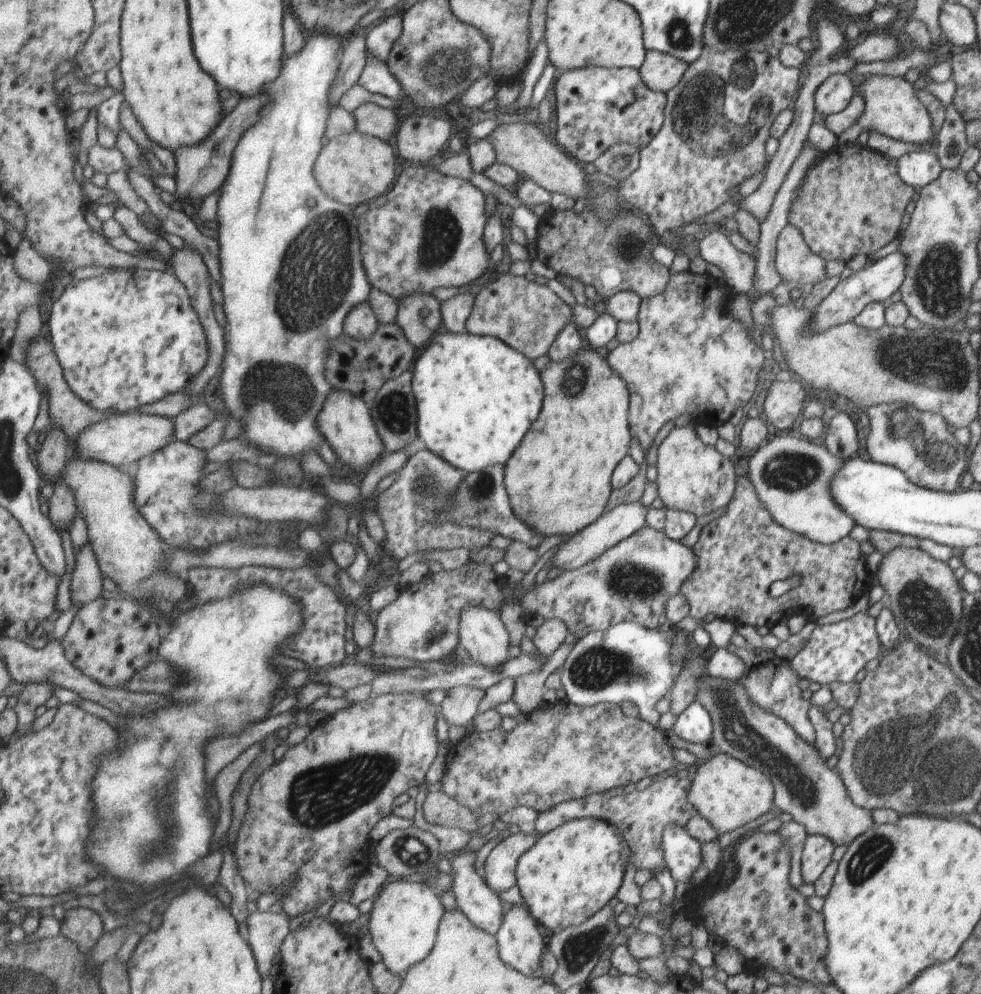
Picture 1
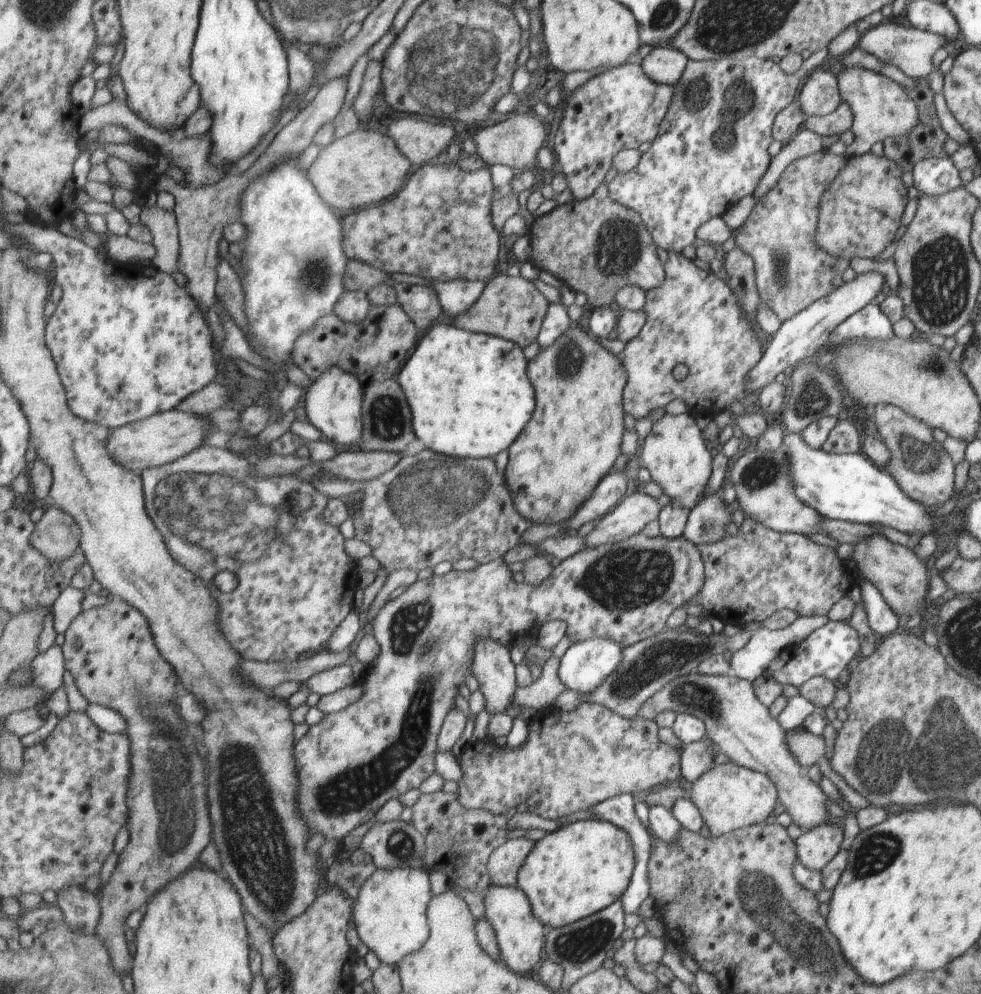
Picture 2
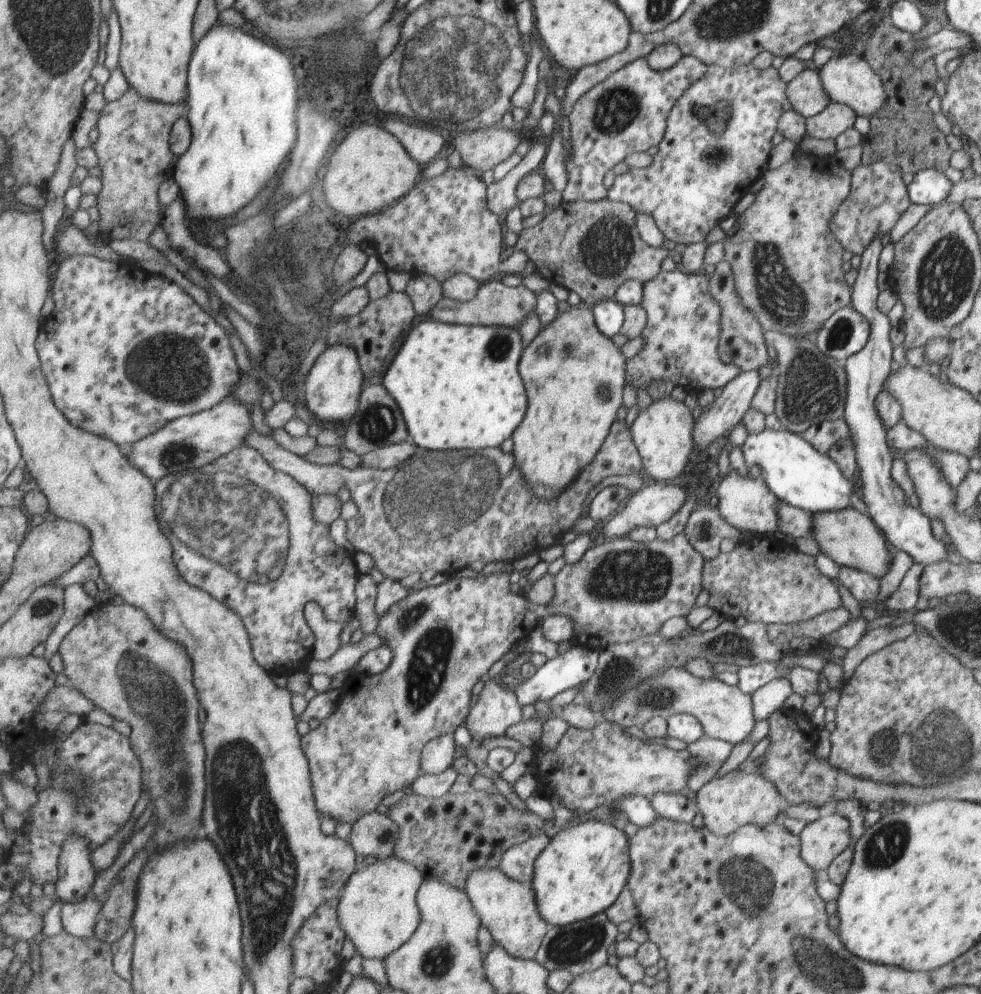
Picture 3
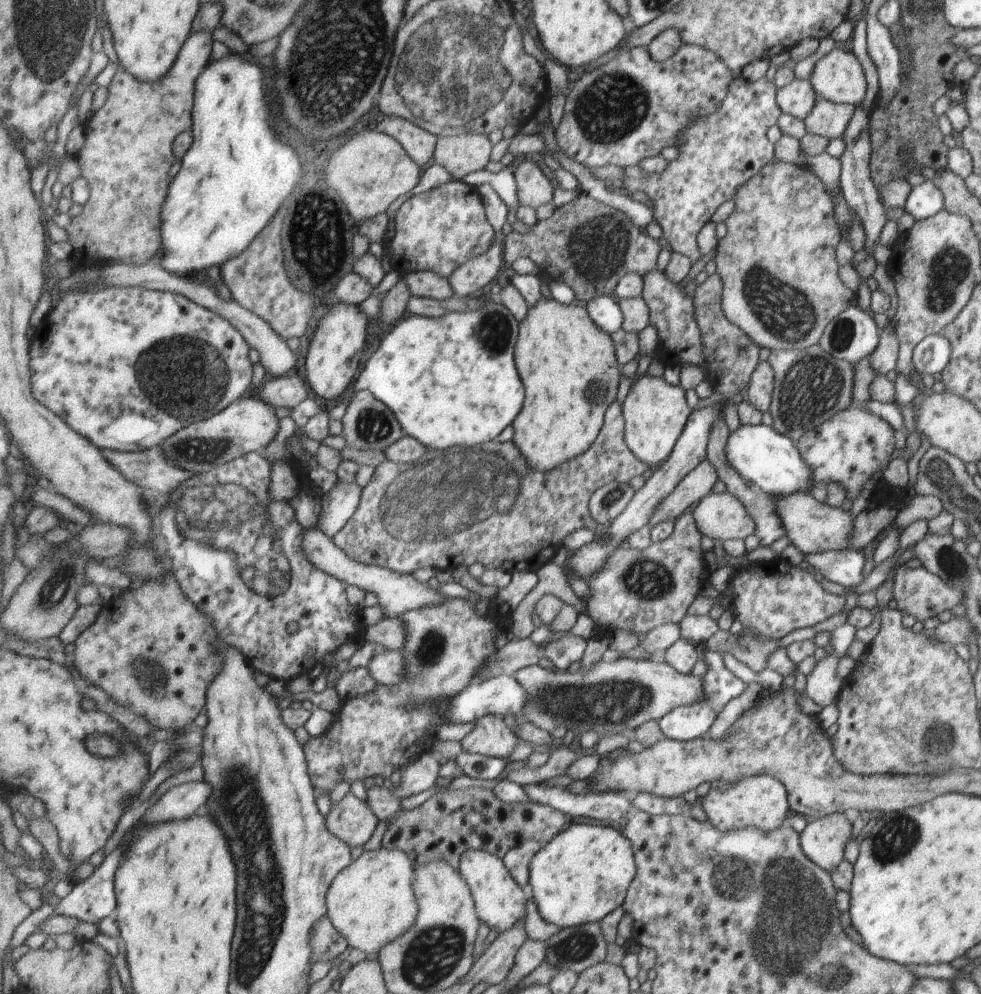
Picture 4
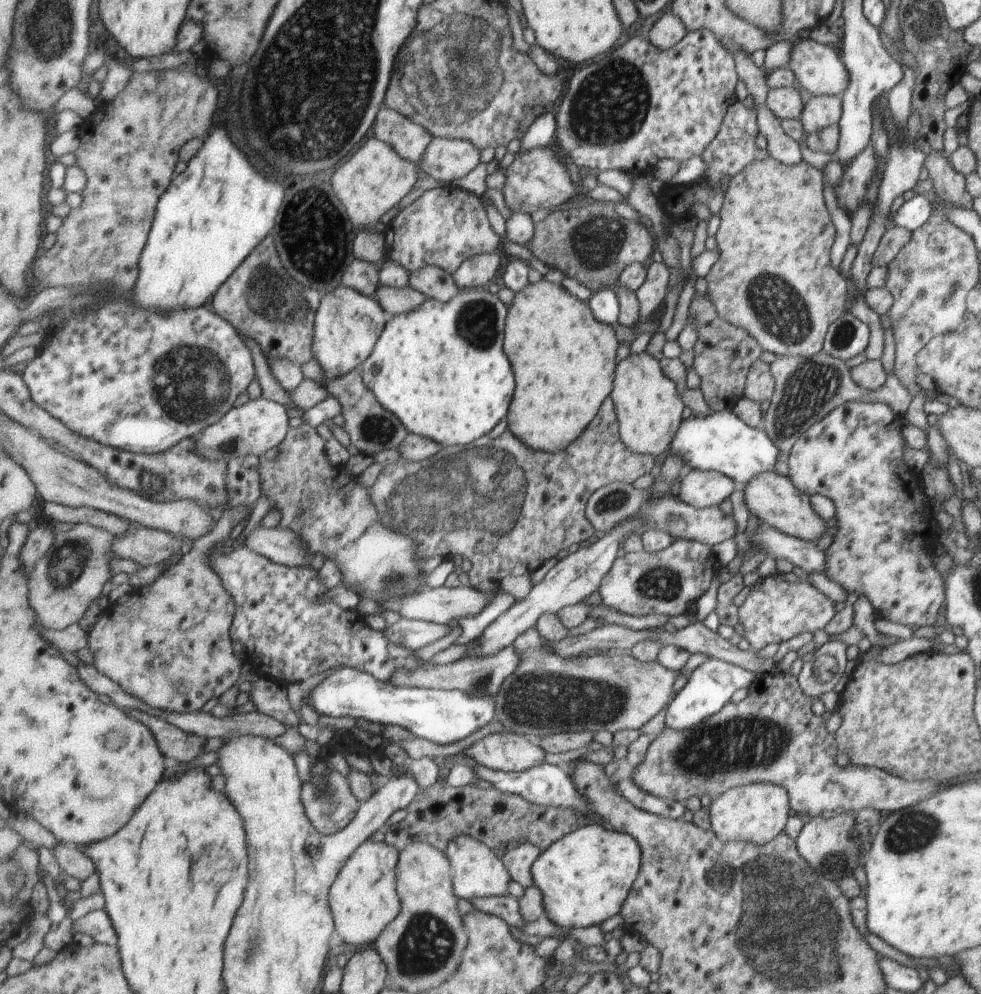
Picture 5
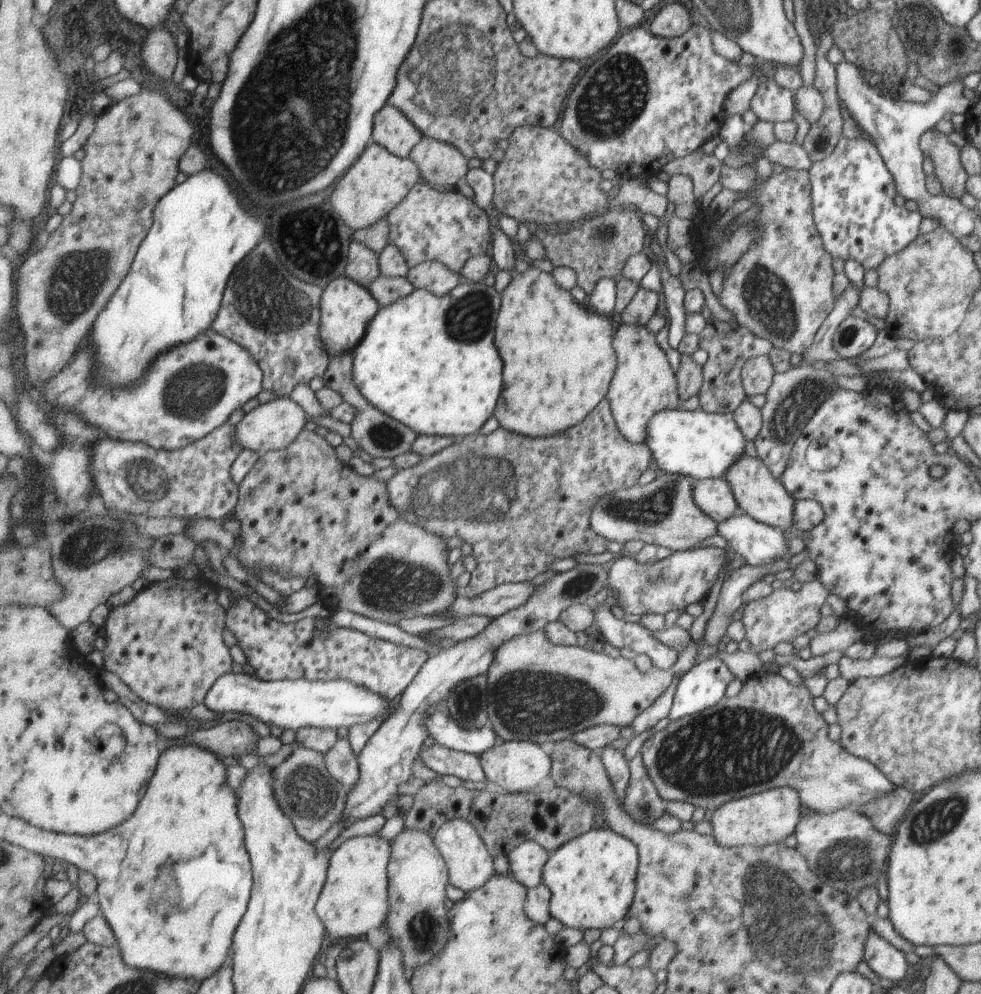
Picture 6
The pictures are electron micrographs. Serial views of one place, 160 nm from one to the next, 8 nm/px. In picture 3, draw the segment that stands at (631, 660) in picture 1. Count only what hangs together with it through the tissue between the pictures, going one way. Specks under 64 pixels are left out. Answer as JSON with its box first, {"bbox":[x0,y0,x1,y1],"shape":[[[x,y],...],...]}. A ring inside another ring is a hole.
{"bbox":[513,644,599,706],"shape":[[[574,644],[565,654],[558,654],[557,657],[547,661],[528,680],[517,680],[513,687],[517,698],[519,698],[519,704],[521,706],[531,706],[535,702],[544,701],[549,703],[549,699],[555,698],[560,692],[587,682],[593,676],[595,668],[597,668],[597,660],[599,660],[598,649]]]}

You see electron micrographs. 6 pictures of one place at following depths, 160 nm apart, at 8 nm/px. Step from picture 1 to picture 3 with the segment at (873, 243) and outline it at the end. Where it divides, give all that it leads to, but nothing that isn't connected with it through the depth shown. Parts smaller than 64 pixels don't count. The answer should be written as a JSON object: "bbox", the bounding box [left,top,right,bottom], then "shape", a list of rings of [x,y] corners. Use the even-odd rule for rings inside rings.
{"bbox":[830,162,910,256],"shape":[[[873,162],[873,164],[859,164],[851,171],[851,189],[846,200],[839,204],[834,216],[830,219],[831,236],[839,245],[843,246],[843,251],[851,252],[853,255],[861,256],[861,252],[871,244],[871,240],[881,238],[885,233],[895,226],[899,216],[905,212],[905,206],[909,206],[910,198],[905,198],[905,186],[901,182],[901,172],[899,168],[891,162]]]}

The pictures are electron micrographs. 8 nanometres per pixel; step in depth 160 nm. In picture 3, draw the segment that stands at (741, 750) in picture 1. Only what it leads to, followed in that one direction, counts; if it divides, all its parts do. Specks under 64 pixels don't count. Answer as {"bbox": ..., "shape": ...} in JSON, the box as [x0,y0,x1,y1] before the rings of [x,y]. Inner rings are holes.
{"bbox":[597,668,756,746],"shape":[[[667,668],[657,676],[641,680],[637,686],[623,692],[597,717],[622,728],[635,726],[640,729],[644,723],[655,717],[666,720],[669,716],[682,713],[689,714],[701,722],[705,737],[723,740],[731,746],[741,743],[751,733],[756,722],[753,718],[751,695],[741,692],[736,685],[723,684],[713,677],[695,677],[684,668]]]}

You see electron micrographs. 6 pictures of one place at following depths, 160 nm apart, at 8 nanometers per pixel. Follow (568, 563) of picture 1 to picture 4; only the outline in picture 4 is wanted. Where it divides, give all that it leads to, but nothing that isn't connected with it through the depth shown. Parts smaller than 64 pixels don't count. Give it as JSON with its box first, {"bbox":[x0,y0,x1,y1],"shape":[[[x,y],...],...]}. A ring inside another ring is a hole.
{"bbox":[649,458,718,528],"shape":[[[705,458],[698,462],[678,483],[669,494],[653,508],[649,516],[649,528],[667,520],[675,520],[695,502],[699,502],[711,492],[711,487],[718,479],[715,469]]]}

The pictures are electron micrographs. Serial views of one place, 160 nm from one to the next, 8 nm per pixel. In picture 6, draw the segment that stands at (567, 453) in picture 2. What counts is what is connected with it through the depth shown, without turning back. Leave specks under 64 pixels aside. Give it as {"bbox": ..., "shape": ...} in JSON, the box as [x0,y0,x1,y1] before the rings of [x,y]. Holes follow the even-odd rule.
{"bbox":[494,265,617,440],"shape":[[[530,265],[522,273],[514,271],[501,293],[503,304],[499,311],[495,344],[499,344],[499,352],[503,352],[505,384],[503,400],[494,416],[499,426],[511,432],[547,440],[548,436],[565,431],[585,419],[604,398],[617,364],[611,348],[611,326],[603,315],[579,306],[569,291],[557,284],[553,271],[545,272]]]}

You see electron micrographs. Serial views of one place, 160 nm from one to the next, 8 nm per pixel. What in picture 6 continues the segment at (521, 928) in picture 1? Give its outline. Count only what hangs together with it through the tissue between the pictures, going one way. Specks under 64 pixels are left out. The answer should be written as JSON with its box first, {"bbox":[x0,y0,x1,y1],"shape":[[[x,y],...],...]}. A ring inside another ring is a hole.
{"bbox":[434,817,495,892],"shape":[[[455,817],[443,823],[437,834],[434,834],[434,843],[446,860],[450,872],[449,884],[453,884],[465,892],[474,891],[485,886],[495,874],[493,853],[476,826],[467,819]]]}

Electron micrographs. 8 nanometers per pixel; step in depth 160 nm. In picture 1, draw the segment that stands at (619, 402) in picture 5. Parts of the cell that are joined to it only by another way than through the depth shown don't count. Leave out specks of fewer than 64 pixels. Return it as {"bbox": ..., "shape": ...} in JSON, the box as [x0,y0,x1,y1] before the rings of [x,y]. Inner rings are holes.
{"bbox":[656,422,735,516],"shape":[[[692,422],[689,426],[673,427],[657,448],[656,456],[656,485],[657,496],[664,504],[665,510],[685,511],[693,516],[705,516],[713,512],[716,508],[726,506],[730,502],[733,494],[733,480],[735,480],[735,470],[733,464],[729,462],[731,458],[723,458],[712,446],[705,446],[695,436],[695,429]]]}

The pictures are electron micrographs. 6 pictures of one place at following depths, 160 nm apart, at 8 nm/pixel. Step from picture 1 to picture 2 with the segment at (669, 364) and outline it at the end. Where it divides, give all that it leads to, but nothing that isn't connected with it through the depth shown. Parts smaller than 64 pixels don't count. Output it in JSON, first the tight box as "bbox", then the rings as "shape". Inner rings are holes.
{"bbox":[619,250,761,419],"shape":[[[669,250],[667,253],[668,260],[662,264],[664,268],[663,282],[659,286],[649,289],[644,294],[645,302],[641,310],[646,314],[646,321],[643,323],[639,334],[627,342],[623,351],[619,353],[619,359],[620,356],[623,355],[624,368],[627,369],[629,374],[626,391],[623,393],[623,408],[626,409],[627,414],[631,414],[634,419],[646,418],[651,410],[659,408],[659,406],[665,406],[669,400],[681,398],[681,400],[685,402],[688,410],[695,411],[701,416],[713,418],[717,412],[725,410],[725,406],[727,406],[729,402],[735,400],[746,402],[749,399],[749,397],[747,398],[748,393],[744,392],[744,384],[746,383],[746,376],[749,374],[750,368],[758,362],[759,356],[761,356],[761,354],[759,354],[759,344],[757,344],[757,338],[755,338],[755,334],[753,334],[753,330],[750,327],[751,324],[749,324],[741,314],[733,293],[729,290],[729,287],[725,282],[721,282],[721,280],[717,278],[717,274],[713,276],[713,274],[709,274],[709,271],[703,272],[703,270],[699,270],[693,263],[693,260],[686,259],[675,251]],[[675,364],[687,366],[687,376],[683,374],[683,382],[675,382],[675,386],[673,386],[671,370],[675,368]]]}

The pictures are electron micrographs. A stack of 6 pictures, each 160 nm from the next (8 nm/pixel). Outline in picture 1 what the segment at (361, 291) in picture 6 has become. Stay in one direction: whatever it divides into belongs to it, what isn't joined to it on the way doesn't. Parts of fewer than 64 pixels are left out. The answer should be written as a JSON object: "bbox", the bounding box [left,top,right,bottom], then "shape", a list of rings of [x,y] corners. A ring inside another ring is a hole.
{"bbox":[319,390,386,468],"shape":[[[333,390],[328,394],[323,406],[323,412],[319,414],[319,430],[342,464],[349,468],[365,468],[375,464],[381,455],[386,453],[386,446],[379,436],[375,426],[374,417],[370,411],[371,405],[357,395],[345,390]]]}

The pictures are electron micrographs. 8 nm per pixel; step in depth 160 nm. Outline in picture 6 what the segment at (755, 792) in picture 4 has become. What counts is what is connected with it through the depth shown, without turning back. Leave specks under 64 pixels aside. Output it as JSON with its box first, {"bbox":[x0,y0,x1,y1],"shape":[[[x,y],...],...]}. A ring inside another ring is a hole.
{"bbox":[708,788,799,847],"shape":[[[794,788],[769,789],[747,798],[730,800],[708,815],[712,835],[724,847],[765,847],[783,842],[799,824],[799,796]]]}

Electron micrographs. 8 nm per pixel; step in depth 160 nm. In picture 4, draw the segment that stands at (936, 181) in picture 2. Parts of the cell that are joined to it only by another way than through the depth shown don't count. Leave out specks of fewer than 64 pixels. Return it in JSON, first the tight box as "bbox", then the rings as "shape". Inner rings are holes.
{"bbox":[904,180,943,220],"shape":[[[923,180],[911,190],[911,195],[904,204],[904,212],[909,212],[913,220],[925,220],[943,208],[943,194],[931,180]]]}

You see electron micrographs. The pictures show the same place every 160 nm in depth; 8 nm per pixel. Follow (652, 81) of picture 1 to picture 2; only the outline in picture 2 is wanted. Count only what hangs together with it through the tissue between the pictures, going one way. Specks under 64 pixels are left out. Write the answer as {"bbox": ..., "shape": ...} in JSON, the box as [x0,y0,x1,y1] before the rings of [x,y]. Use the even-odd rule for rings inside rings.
{"bbox":[640,44,688,86],"shape":[[[663,44],[663,46],[653,47],[640,64],[643,72],[652,81],[675,86],[682,78],[682,72],[688,62],[686,55],[679,49]]]}

